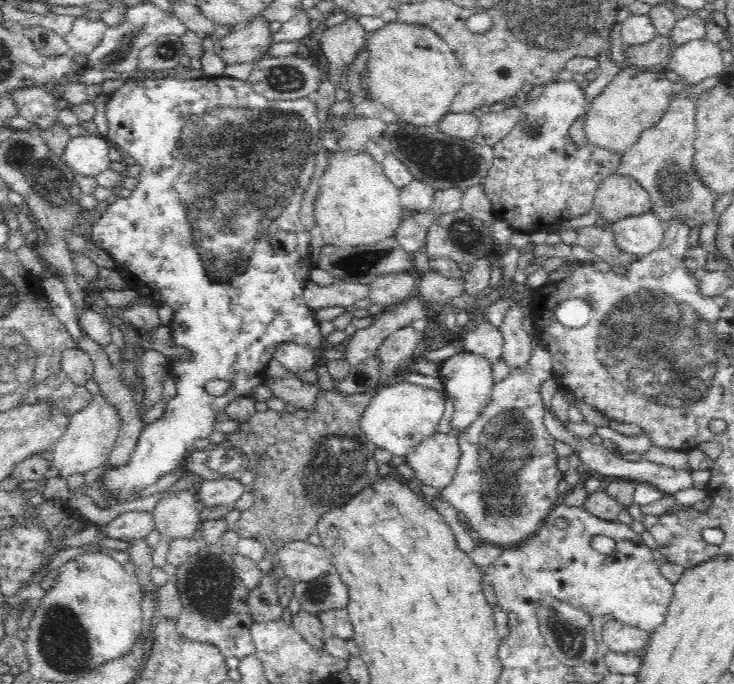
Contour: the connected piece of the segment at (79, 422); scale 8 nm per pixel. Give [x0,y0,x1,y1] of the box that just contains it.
[52,395,120,479]

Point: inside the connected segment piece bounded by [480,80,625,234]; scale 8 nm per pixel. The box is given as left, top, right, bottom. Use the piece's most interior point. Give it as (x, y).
(539, 177)

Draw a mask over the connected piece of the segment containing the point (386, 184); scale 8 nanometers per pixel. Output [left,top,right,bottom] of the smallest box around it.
[315,150,404,246]

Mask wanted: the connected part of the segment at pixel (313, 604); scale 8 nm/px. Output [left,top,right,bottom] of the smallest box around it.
[294,569,350,615]

